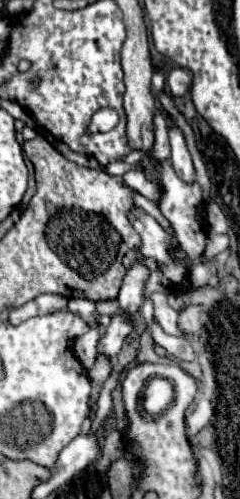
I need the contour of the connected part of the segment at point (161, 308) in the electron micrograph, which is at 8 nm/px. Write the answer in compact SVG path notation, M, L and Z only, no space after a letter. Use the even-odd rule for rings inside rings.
M151 293L149 299L153 301L153 309L155 309L155 321L163 327L165 333L169 335L177 335L181 337L181 331L177 327L177 311L173 307L169 307L167 303L167 295L165 293Z

